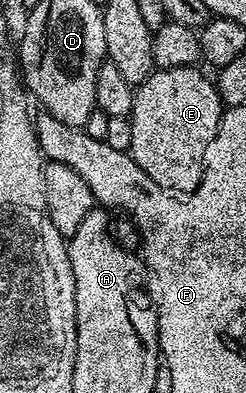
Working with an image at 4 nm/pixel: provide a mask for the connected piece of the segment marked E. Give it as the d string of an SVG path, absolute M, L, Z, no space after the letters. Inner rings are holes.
M166 67L153 70L146 81L142 81L135 88L132 96L132 114L130 120L133 127L133 139L130 154L134 161L142 167L143 172L162 187L162 189L178 193L191 193L202 181L204 176L204 158L206 145L214 141L218 133L218 125L222 114L220 92L210 78L196 67Z

